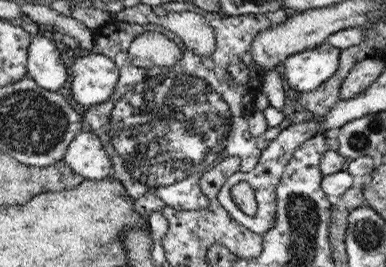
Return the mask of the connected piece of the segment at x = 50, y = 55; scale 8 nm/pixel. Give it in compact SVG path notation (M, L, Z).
M23 23L29 32L27 71L39 87L56 92L67 79L67 70L55 43L43 35L37 35L33 27Z

